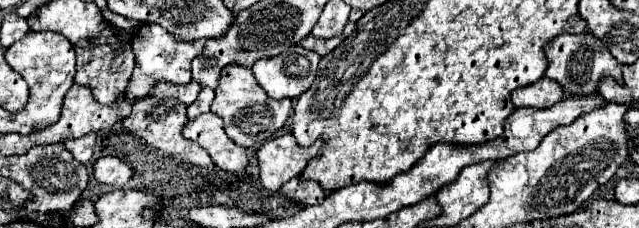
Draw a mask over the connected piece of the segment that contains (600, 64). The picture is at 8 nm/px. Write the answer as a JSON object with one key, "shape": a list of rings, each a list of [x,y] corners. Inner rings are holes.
{"shape":[[[590,32],[562,34],[562,36],[554,38],[554,42],[550,42],[546,46],[546,56],[550,62],[548,70],[546,70],[546,78],[558,82],[564,88],[566,96],[596,94],[598,82],[604,76],[612,76],[614,80],[622,82],[622,66],[614,60],[610,50],[606,50],[606,46],[602,46],[602,42],[598,42],[598,38],[594,38]]]}

